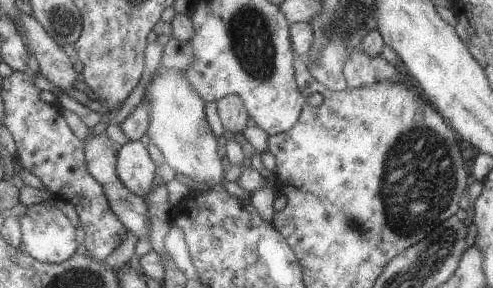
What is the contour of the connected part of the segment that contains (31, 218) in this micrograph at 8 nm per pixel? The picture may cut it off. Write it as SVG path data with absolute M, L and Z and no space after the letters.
M53 202L28 206L26 212L20 216L20 220L23 228L23 249L36 260L45 263L63 263L76 254L79 245L76 240L76 227Z

